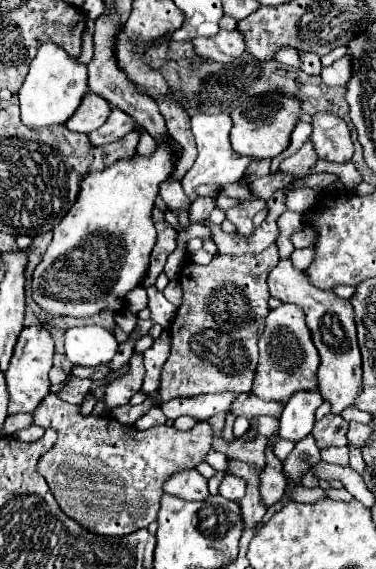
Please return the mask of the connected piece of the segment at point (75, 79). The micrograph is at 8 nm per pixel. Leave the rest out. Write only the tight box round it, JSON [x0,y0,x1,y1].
[18,43,88,129]

